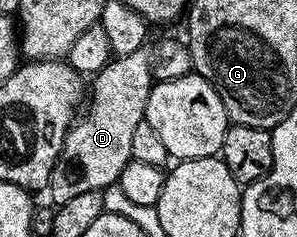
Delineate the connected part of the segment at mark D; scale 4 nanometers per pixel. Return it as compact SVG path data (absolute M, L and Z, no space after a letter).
M142 47L139 51L131 51L131 55L114 56L92 81L87 93L89 113L82 112L74 120L49 176L47 193L53 196L54 206L67 203L67 199L75 199L87 191L105 191L108 185L116 186L123 167L133 160L131 138L135 127L145 120L147 99L155 84L152 52Z

